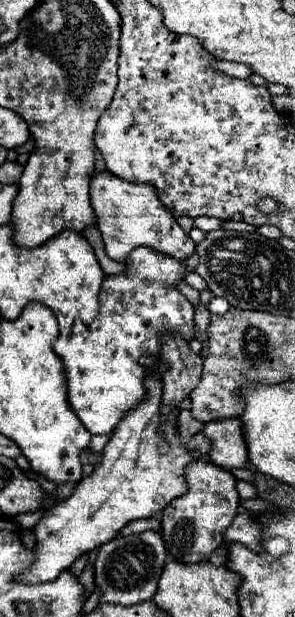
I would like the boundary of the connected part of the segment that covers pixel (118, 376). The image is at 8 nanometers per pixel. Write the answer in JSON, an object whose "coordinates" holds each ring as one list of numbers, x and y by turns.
{"coordinates":[[142,247,132,251,126,269,128,273,106,277,102,281,98,319,88,327,84,327,82,323,74,323,70,337,60,335,56,341,56,353,60,355,66,367,68,401,74,413,80,417,80,421,92,435,108,435,124,417,124,413,132,409,134,403,142,401,146,369,138,363,138,359,146,353,158,359,162,331,174,331,184,339,192,339,194,335,194,307,182,293,176,291,176,283,186,277,184,263,176,259,166,259,166,255,156,255,156,251,148,251,146,247]]}

